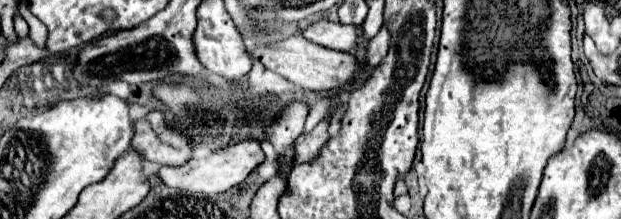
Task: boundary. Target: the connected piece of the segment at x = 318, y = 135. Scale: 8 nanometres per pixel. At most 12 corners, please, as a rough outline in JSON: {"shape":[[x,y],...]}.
{"shape":[[329,122],[319,124],[295,148],[291,168],[313,162],[331,138]]}

